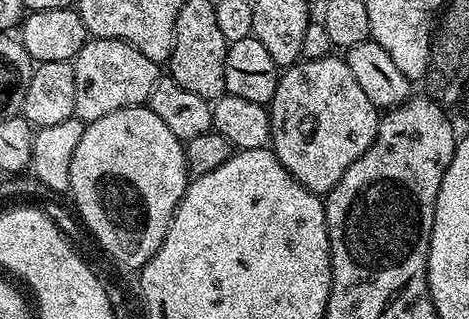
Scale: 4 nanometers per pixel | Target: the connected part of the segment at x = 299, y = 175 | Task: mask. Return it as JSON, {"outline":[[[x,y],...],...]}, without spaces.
{"outline":[[[330,53],[320,59],[303,59],[286,68],[280,74],[279,84],[269,104],[269,143],[275,156],[297,181],[301,181],[301,185],[305,185],[305,189],[320,197],[333,190],[337,181],[345,177],[345,169],[349,169],[349,165],[353,165],[353,161],[357,161],[357,157],[364,155],[373,145],[381,118],[380,108],[375,107],[369,97],[365,97],[360,83],[353,78],[346,58],[339,56],[338,59],[336,55],[338,54]]]}

